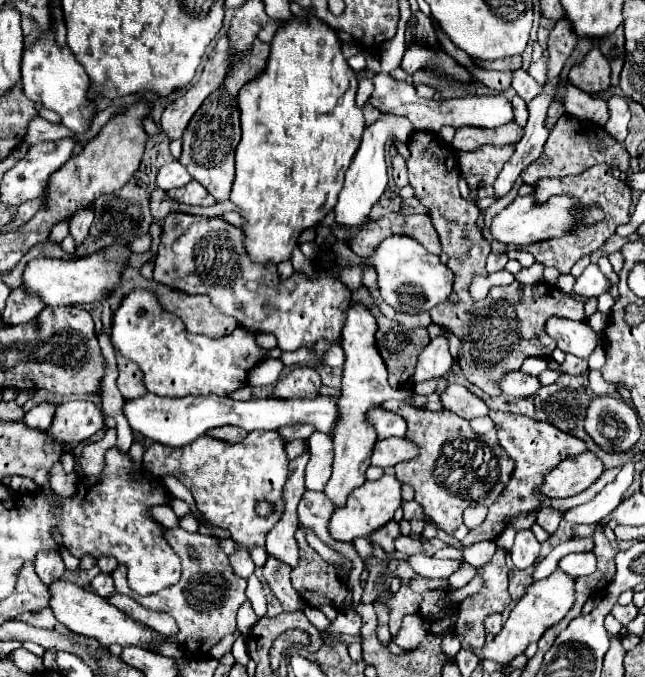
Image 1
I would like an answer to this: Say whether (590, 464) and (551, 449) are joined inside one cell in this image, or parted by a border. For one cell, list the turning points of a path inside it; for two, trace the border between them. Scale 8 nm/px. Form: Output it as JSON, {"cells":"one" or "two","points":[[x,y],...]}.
{"cells":"two","points":[[544,498],[535,494],[535,490],[543,481],[543,478],[560,461],[569,456],[576,456],[588,451]]}

